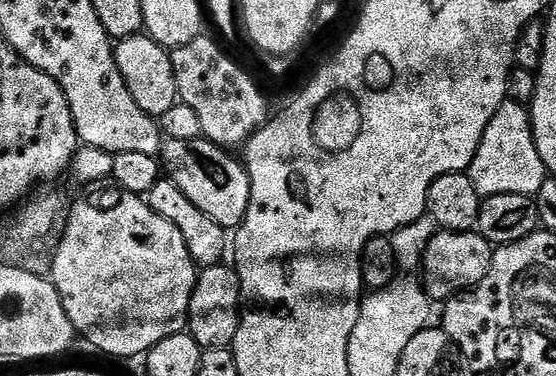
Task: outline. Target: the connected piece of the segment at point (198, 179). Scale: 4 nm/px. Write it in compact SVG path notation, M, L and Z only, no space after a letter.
M202 137L166 139L162 143L160 164L165 176L176 183L176 187L180 187L180 191L184 191L184 195L188 195L188 199L192 199L192 203L208 215L208 219L216 219L222 229L233 231L246 218L250 202L250 177L245 164L226 153L229 152L223 146L213 145Z

